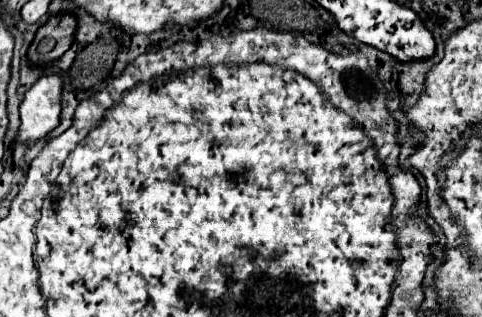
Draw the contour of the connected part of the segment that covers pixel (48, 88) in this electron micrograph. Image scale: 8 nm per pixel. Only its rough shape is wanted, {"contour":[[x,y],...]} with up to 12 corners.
{"contour":[[46,72],[24,94],[16,140],[32,144],[60,124],[62,80]]}

